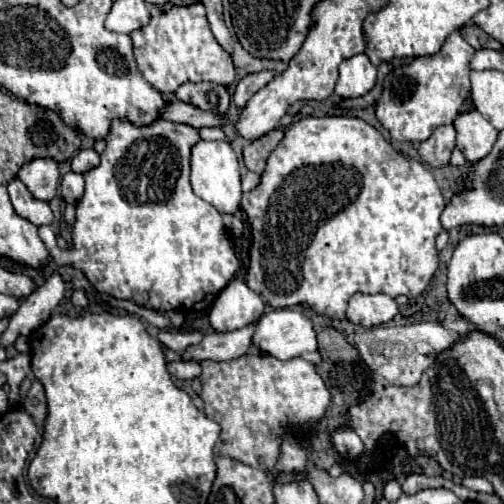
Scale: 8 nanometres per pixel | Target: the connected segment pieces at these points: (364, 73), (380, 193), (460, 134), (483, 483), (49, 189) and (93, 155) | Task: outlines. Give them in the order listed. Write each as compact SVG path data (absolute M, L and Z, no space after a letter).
M356 54L340 64L340 78L336 82L336 94L342 98L358 98L370 92L376 84L376 68L366 54Z
M306 116L298 122L290 124L284 130L284 138L274 148L274 152L268 158L268 166L262 174L262 182L246 192L242 196L242 210L248 216L250 232L252 232L252 246L250 246L250 264L248 264L248 278L246 284L252 286L254 292L260 294L260 298L270 304L272 308L292 308L292 306L306 306L314 310L316 314L322 314L326 318L342 320L346 318L346 304L350 296L356 292L362 294L388 294L392 298L404 294L408 298L416 298L430 282L438 268L438 250L434 248L436 236L440 234L440 214L444 210L444 198L440 194L440 188L434 180L434 176L416 160L410 160L402 154L398 154L384 138L382 134L366 124L360 118L346 118L346 116Z
M476 110L460 114L454 120L454 128L456 128L456 146L462 148L462 154L472 164L488 156L488 152L492 152L498 140L498 130Z
M472 476L472 478L464 478L464 486L474 490L474 492L484 492L484 494L494 494L492 484L488 480L484 480L482 476Z
M36 158L20 168L18 178L26 184L26 188L36 200L50 202L56 196L56 188L60 180L58 164L50 158Z
M90 148L90 150L80 150L80 152L72 158L72 170L74 170L74 172L80 172L80 174L96 168L96 164L100 164L100 154L98 154L94 148Z

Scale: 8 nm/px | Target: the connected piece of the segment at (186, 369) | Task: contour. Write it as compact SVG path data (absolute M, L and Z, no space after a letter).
M170 362L168 370L178 380L200 378L200 364L198 362Z

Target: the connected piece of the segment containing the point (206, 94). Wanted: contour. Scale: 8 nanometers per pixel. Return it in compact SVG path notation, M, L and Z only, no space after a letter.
M186 82L176 90L176 98L204 112L224 112L226 114L230 106L228 90L220 84L210 84L210 82L200 82L200 84Z

